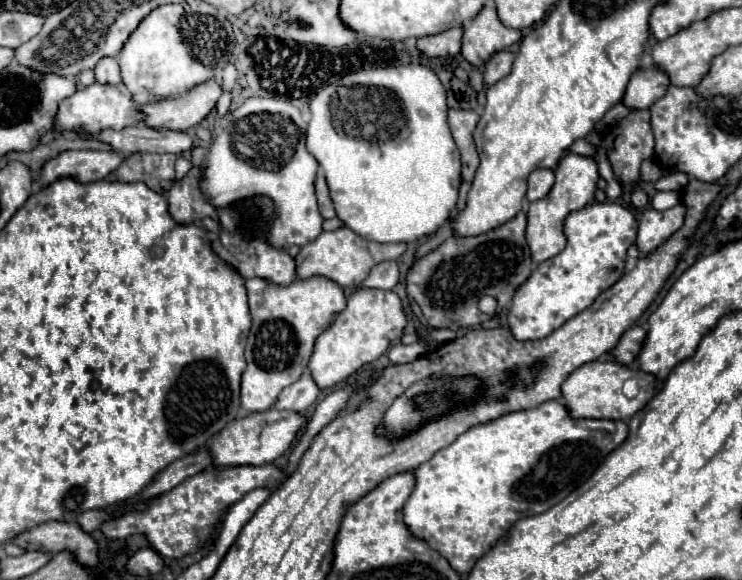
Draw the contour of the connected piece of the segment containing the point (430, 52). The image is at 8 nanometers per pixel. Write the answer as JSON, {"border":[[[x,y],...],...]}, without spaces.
{"border":[[[449,28],[441,34],[419,38],[417,48],[425,56],[433,56],[433,58],[457,56],[461,52],[461,38],[463,38],[463,28]]]}

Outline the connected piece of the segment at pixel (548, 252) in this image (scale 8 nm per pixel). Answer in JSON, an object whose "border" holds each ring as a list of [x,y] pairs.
{"border":[[[573,152],[565,154],[553,172],[555,172],[555,184],[553,184],[551,192],[545,198],[535,200],[527,212],[527,222],[529,222],[527,224],[527,244],[531,248],[531,256],[537,264],[553,258],[555,254],[559,254],[565,248],[563,222],[569,212],[585,208],[595,198],[597,180],[599,180],[599,170],[597,170],[595,158],[579,156]]]}

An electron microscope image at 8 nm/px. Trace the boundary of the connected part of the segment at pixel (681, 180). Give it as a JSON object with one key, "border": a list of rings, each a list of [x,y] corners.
{"border":[[[671,172],[671,174],[661,176],[655,182],[655,188],[657,190],[683,190],[687,182],[689,182],[689,176],[685,172]]]}

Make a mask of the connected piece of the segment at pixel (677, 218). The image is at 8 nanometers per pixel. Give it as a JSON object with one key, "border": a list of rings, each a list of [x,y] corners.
{"border":[[[677,204],[663,212],[647,208],[639,222],[639,236],[637,236],[639,252],[641,254],[653,252],[659,244],[663,244],[671,234],[675,234],[683,226],[683,220],[685,220],[683,204]]]}

